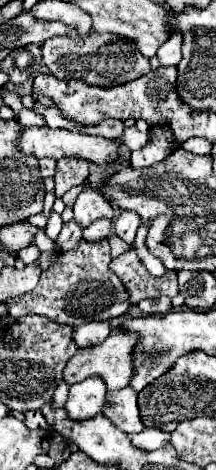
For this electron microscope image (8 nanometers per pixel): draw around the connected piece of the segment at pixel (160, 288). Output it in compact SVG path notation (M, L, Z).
M135 246L129 252L113 258L111 270L125 282L131 304L139 304L143 298L173 298L177 290L177 272L165 272L161 278L149 274L145 264L139 260Z

